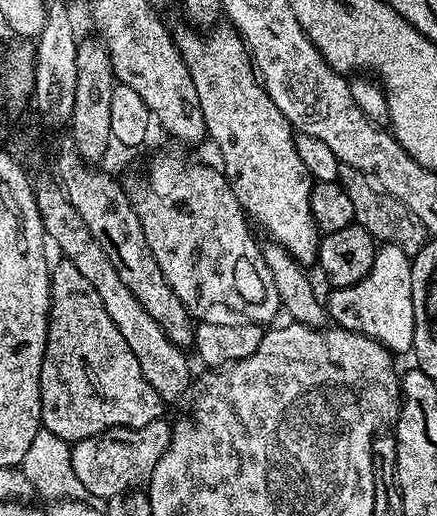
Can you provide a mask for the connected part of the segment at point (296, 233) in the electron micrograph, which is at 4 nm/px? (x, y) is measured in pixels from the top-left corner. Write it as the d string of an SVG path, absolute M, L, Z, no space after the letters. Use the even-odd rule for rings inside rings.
M218 24L209 32L191 33L175 33L174 43L188 64L192 84L196 84L206 133L222 157L220 169L230 181L236 200L249 221L255 227L262 226L271 243L282 246L298 263L317 263L320 231L310 211L312 179L294 147L294 127L272 104L272 96L263 88L233 26Z

